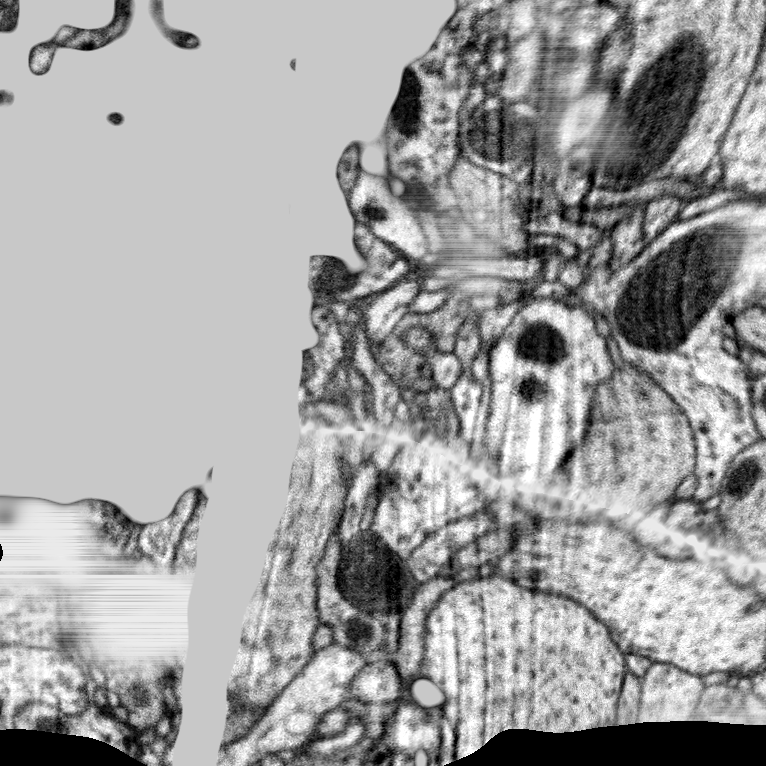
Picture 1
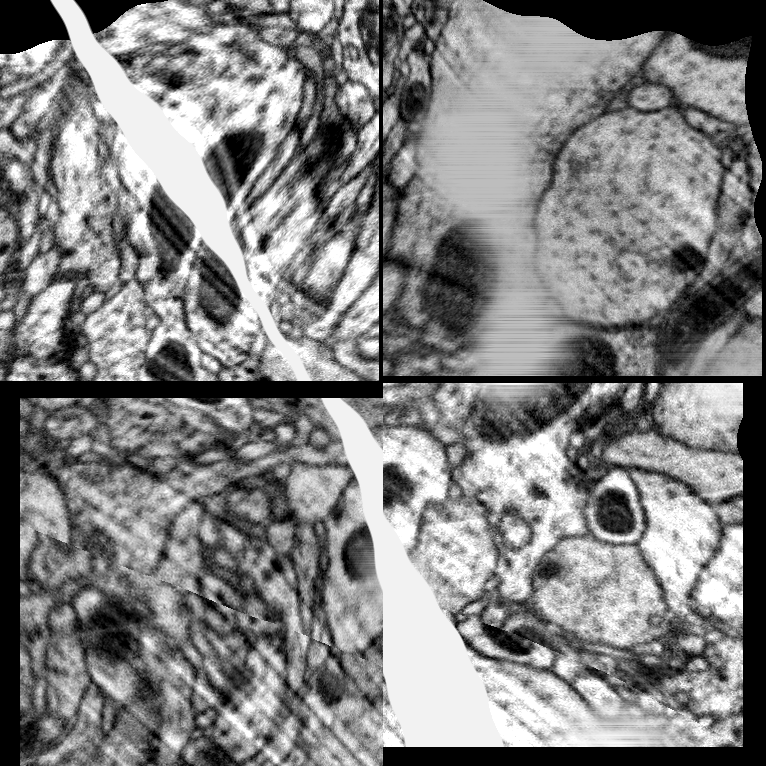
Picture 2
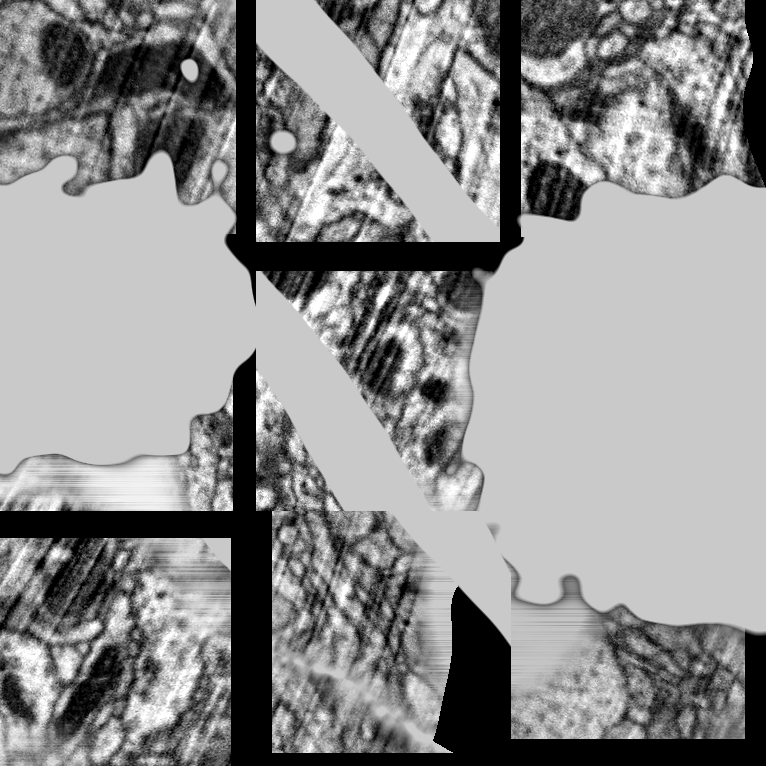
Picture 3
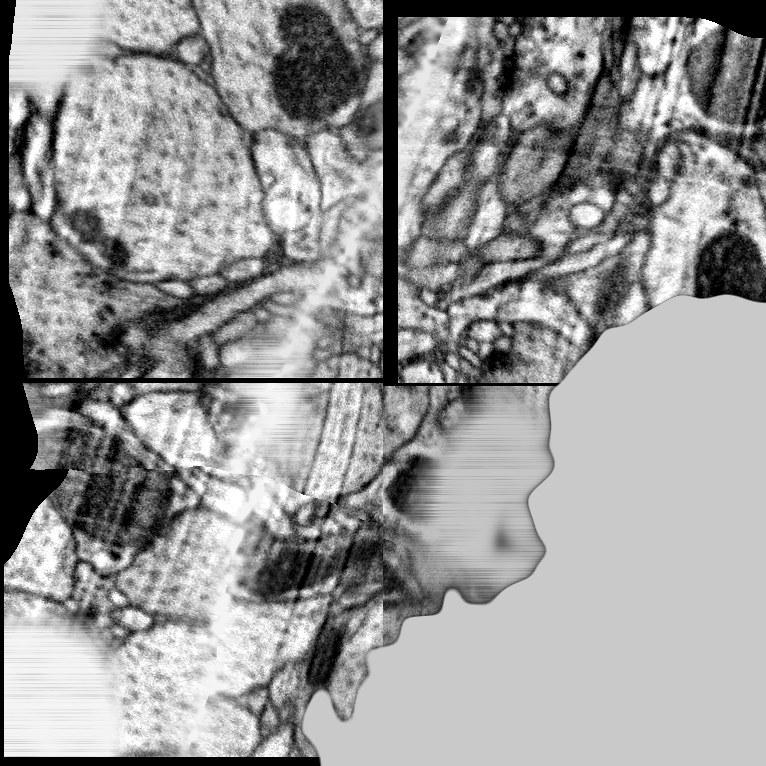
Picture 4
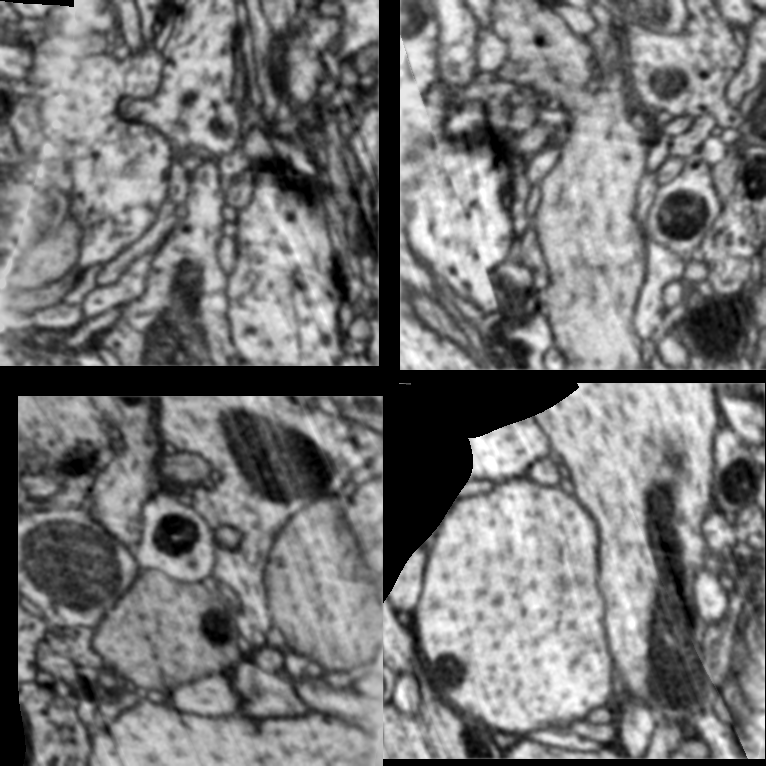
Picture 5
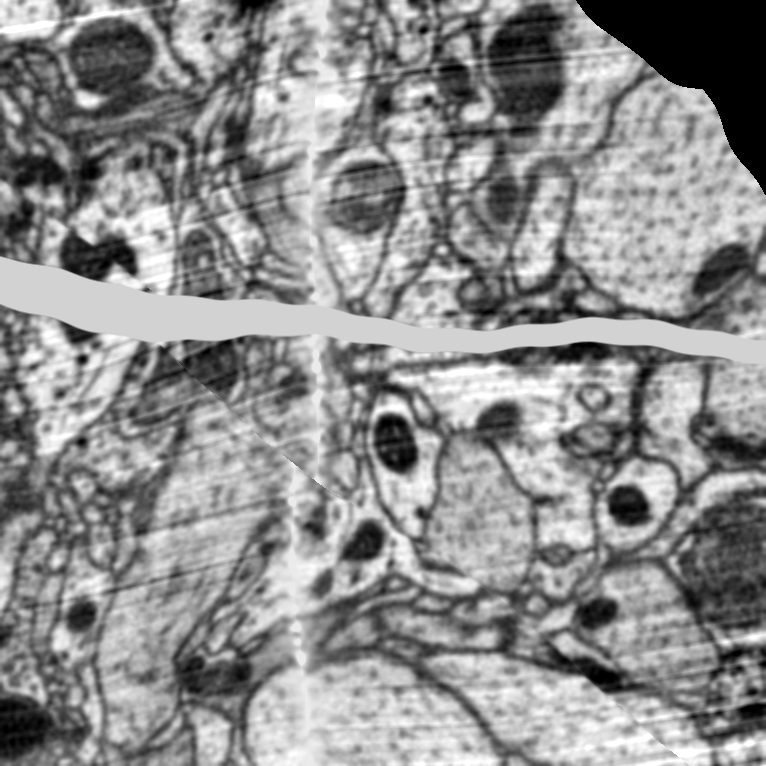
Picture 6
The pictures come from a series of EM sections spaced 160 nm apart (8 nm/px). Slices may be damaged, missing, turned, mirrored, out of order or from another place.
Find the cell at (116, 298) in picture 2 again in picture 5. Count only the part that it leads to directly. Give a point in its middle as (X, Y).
(174, 343)

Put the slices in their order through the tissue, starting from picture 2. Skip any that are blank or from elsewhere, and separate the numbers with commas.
2, 1, 5, 6, 4, 3

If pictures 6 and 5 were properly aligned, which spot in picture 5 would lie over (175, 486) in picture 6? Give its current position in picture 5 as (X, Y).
(635, 102)

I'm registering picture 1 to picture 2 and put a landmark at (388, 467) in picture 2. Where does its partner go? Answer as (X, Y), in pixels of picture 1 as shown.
(565, 354)

